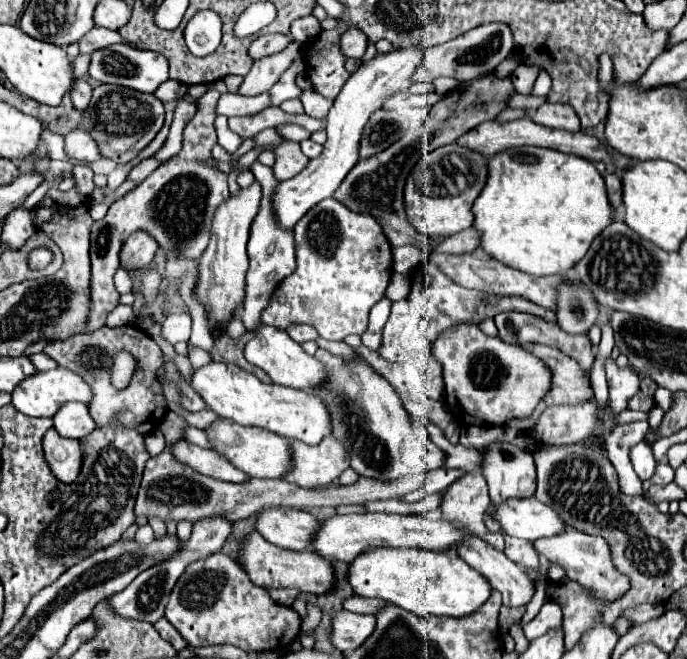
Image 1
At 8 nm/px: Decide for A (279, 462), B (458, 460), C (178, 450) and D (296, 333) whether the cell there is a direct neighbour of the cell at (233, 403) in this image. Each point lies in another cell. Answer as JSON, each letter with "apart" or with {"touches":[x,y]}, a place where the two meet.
{"A":{"touches":[254,427]},"B":"apart","C":"apart","D":"apart"}

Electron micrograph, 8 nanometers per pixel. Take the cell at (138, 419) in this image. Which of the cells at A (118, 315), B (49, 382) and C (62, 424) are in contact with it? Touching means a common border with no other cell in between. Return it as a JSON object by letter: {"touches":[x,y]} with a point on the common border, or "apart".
{"A":{"touches":[118,326]},"B":{"touches":[81,378]},"C":{"touches":[91,415]}}

